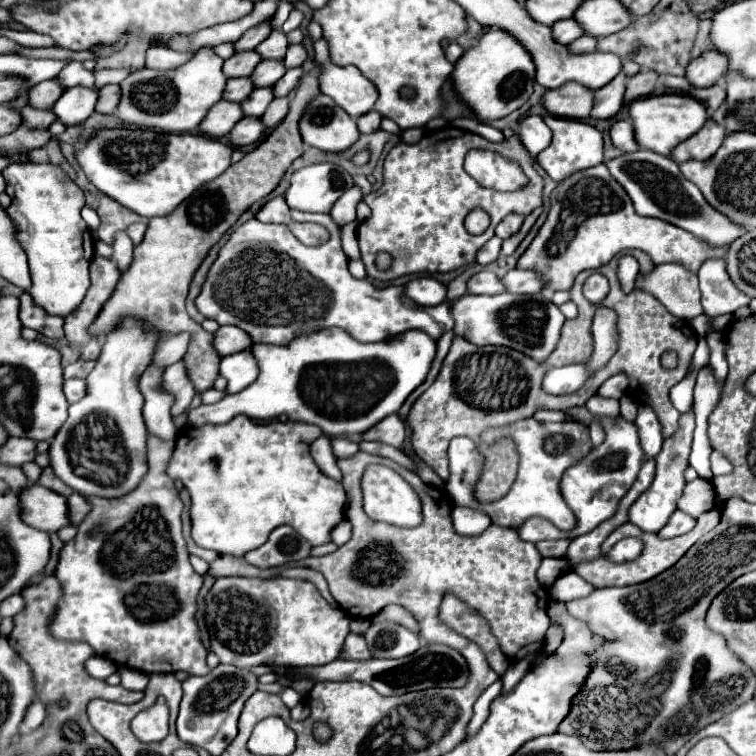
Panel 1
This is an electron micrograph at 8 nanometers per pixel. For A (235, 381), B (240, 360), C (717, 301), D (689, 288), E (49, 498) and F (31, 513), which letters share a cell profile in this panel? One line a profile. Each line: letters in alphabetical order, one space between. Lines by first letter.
A B
C
D
E F

